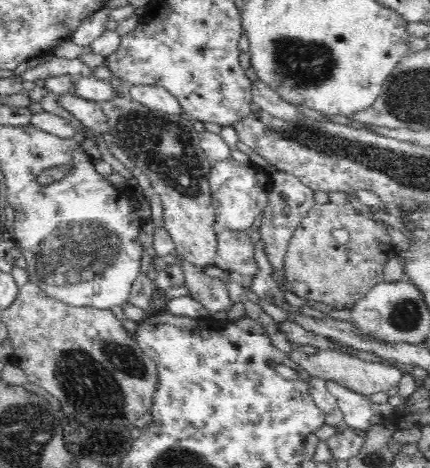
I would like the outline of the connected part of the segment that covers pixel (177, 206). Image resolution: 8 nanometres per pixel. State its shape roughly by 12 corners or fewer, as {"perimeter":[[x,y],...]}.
{"perimeter":[[128,92],[99,104],[161,196],[176,253],[218,265],[200,133]]}

